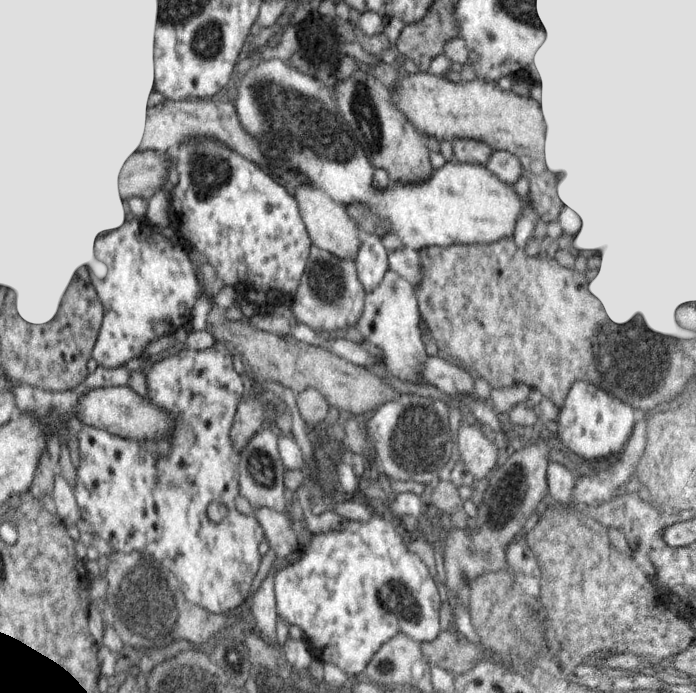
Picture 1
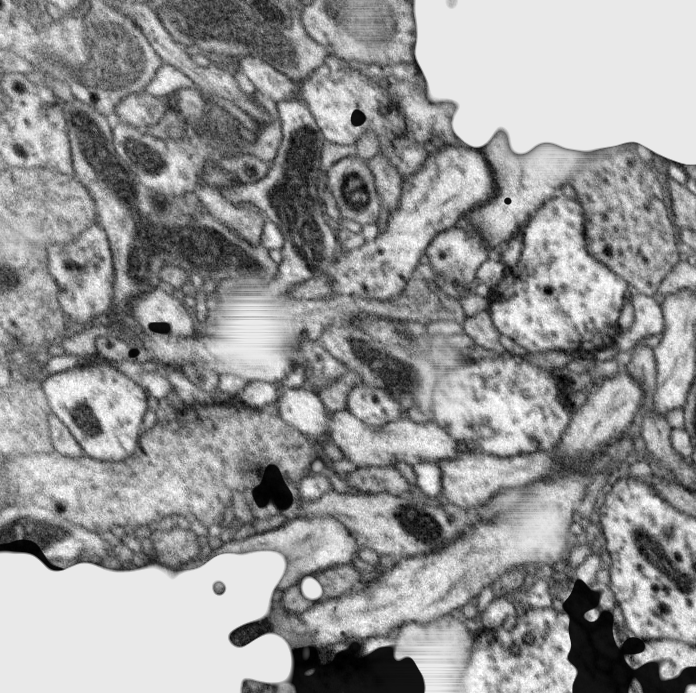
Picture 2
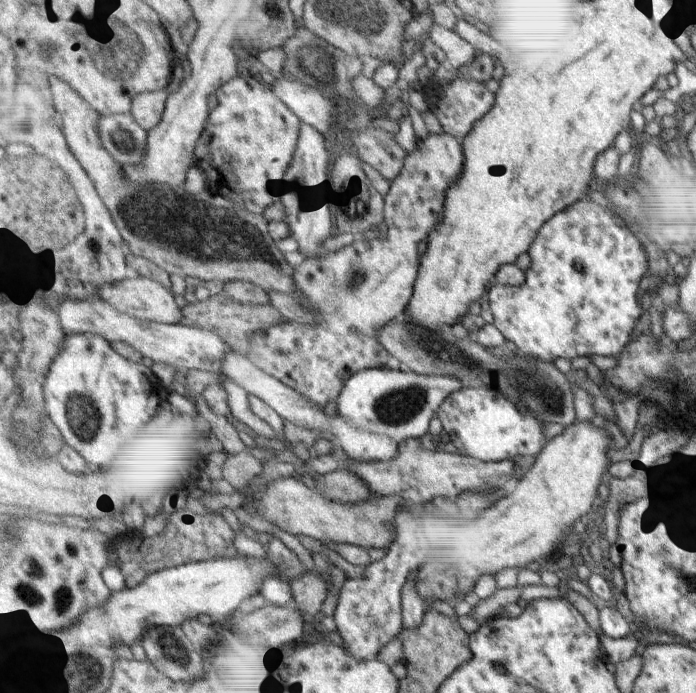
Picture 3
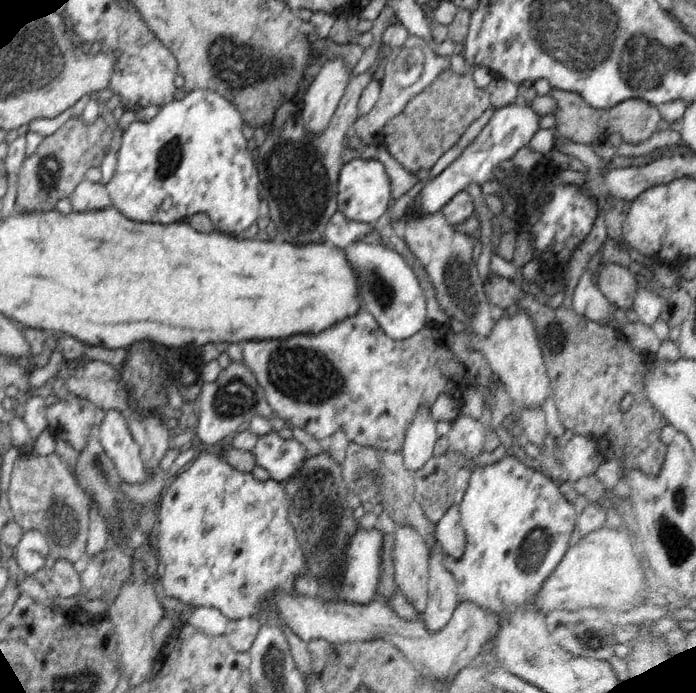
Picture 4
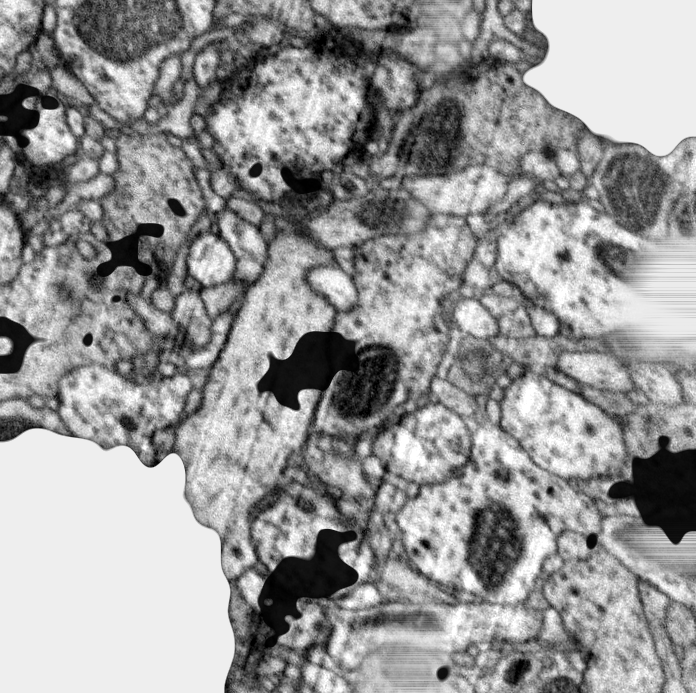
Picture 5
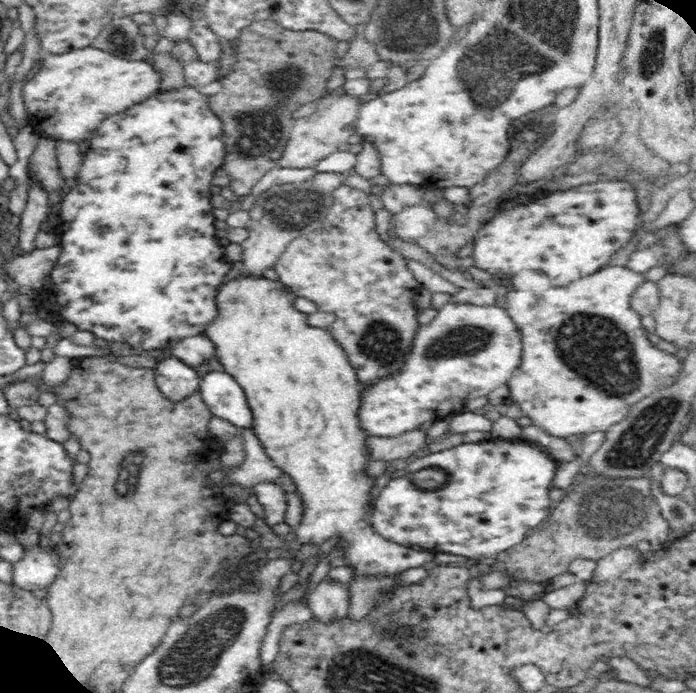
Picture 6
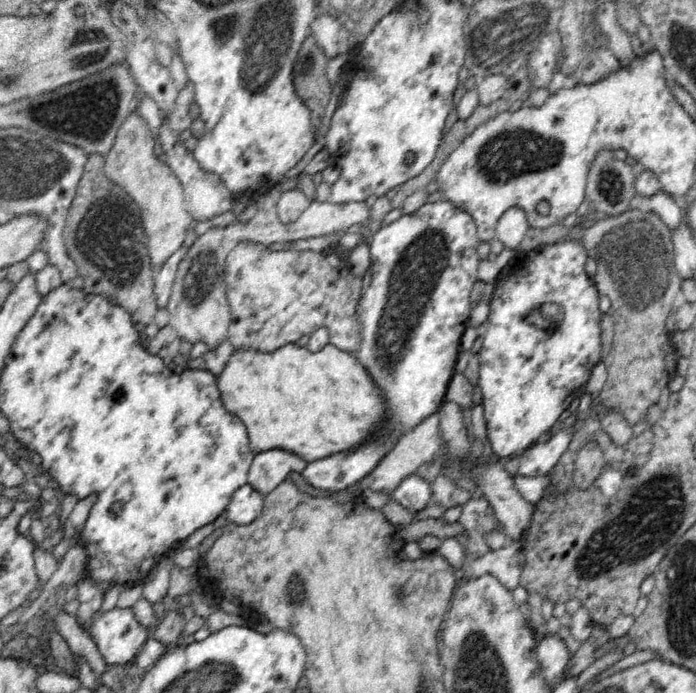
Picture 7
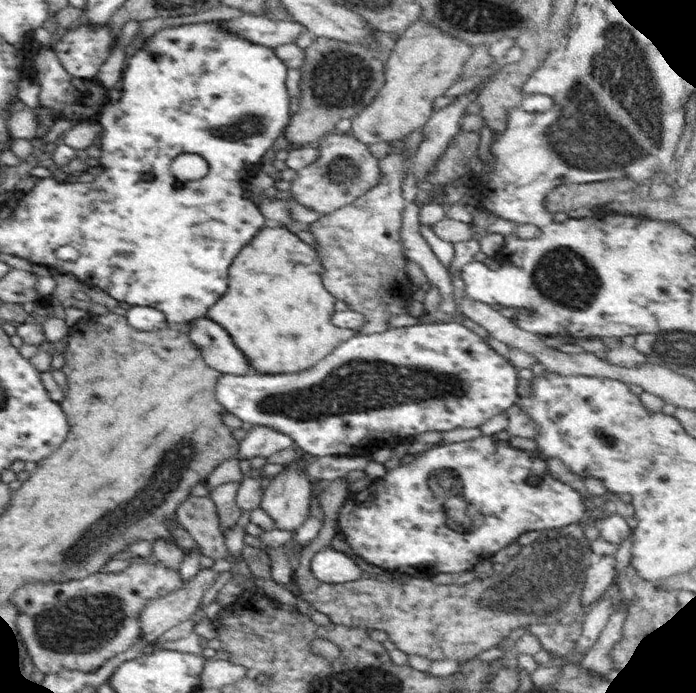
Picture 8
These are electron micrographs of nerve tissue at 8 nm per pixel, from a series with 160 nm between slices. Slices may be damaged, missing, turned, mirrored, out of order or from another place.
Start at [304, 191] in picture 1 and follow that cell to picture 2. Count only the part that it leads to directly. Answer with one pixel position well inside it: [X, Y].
[403, 441]

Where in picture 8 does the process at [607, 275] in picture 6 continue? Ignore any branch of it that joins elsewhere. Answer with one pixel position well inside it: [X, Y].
[684, 495]

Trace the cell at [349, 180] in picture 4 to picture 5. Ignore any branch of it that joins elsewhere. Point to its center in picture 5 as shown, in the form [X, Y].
[208, 262]

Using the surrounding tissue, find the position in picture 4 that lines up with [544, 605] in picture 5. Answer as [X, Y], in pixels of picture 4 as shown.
[181, 624]

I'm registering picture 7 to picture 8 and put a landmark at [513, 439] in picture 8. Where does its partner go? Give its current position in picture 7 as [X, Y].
[504, 239]

